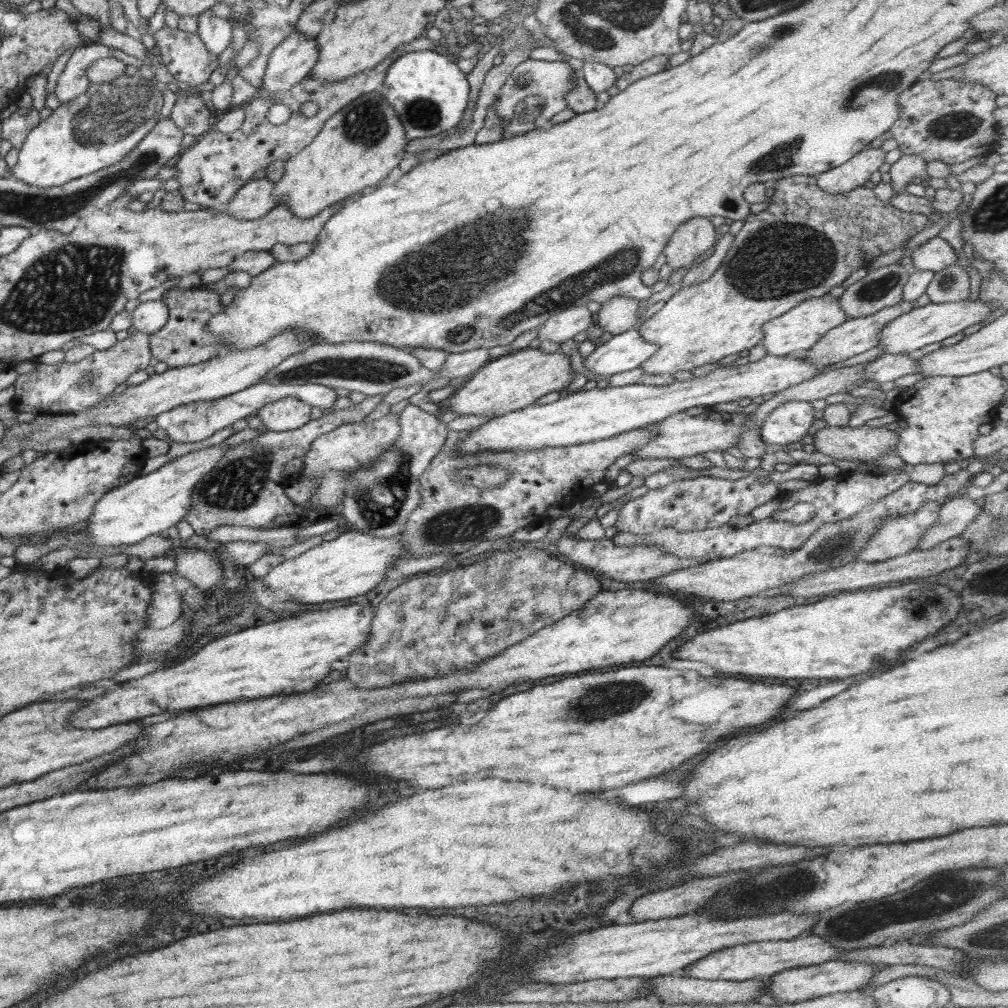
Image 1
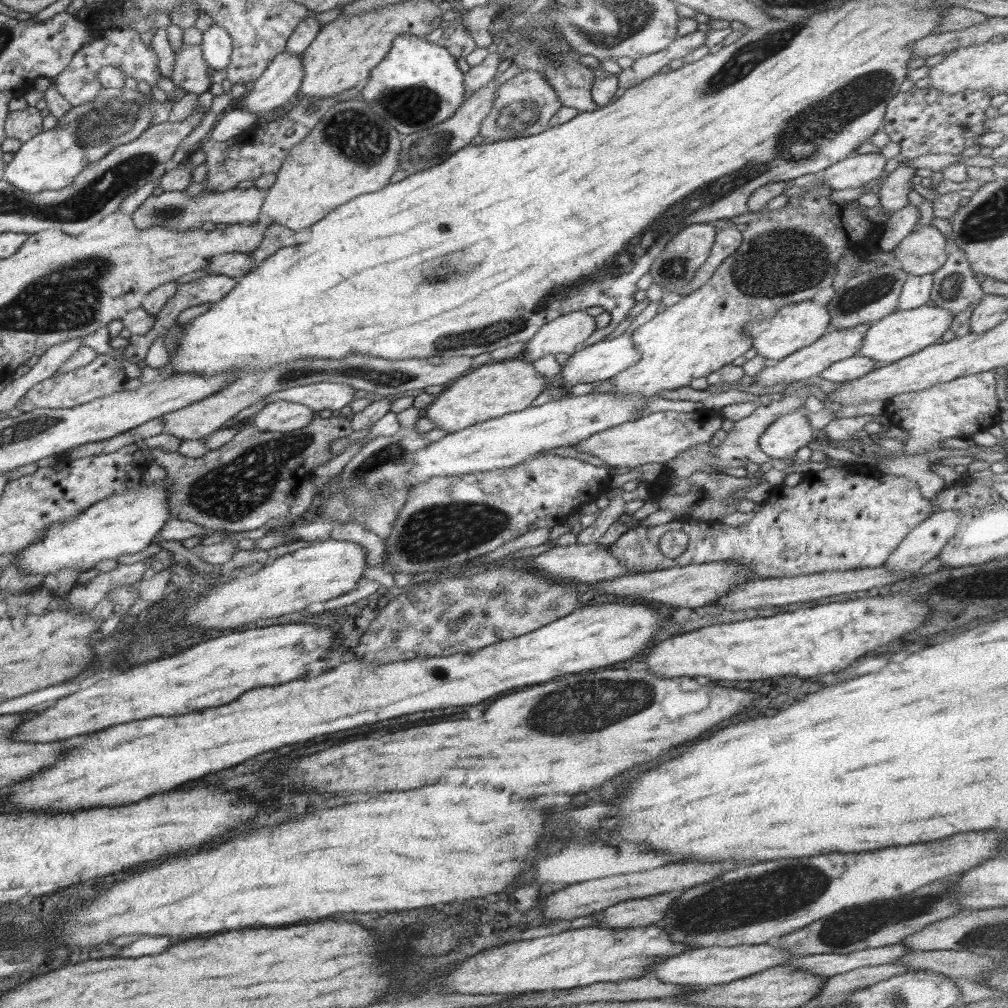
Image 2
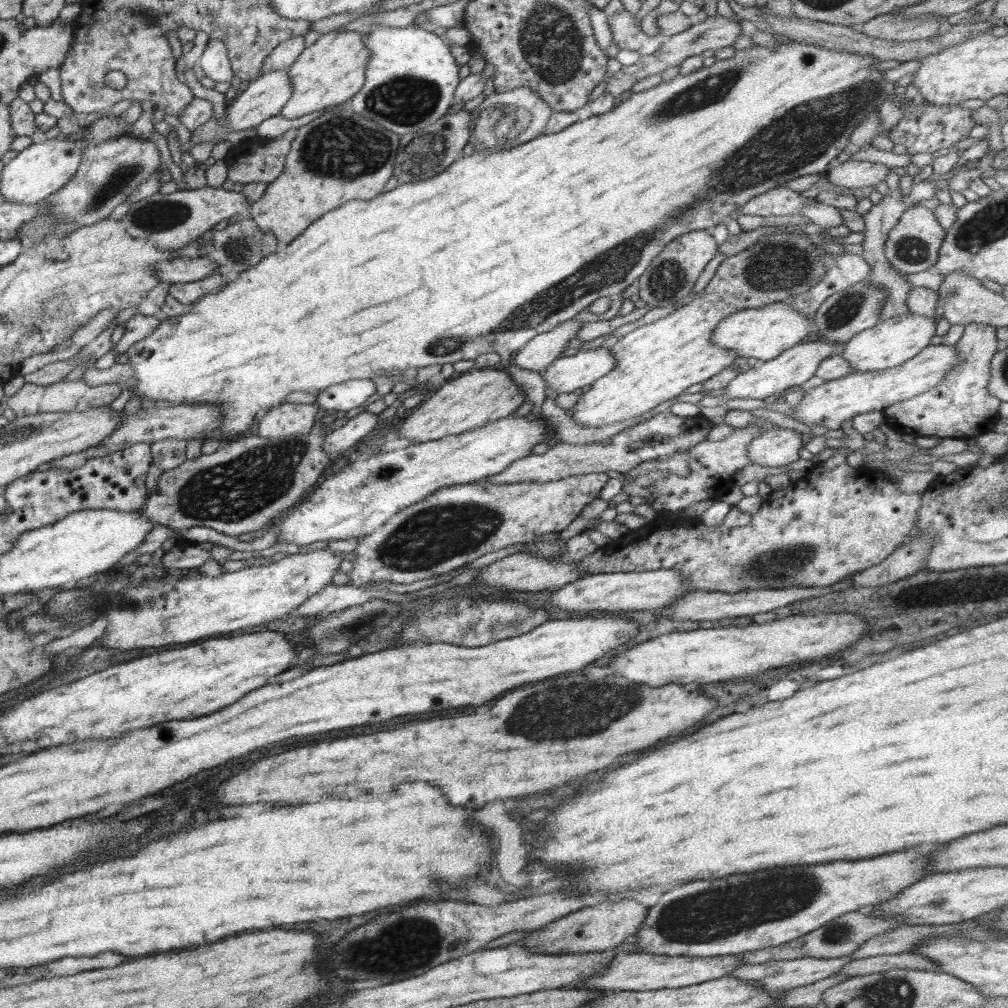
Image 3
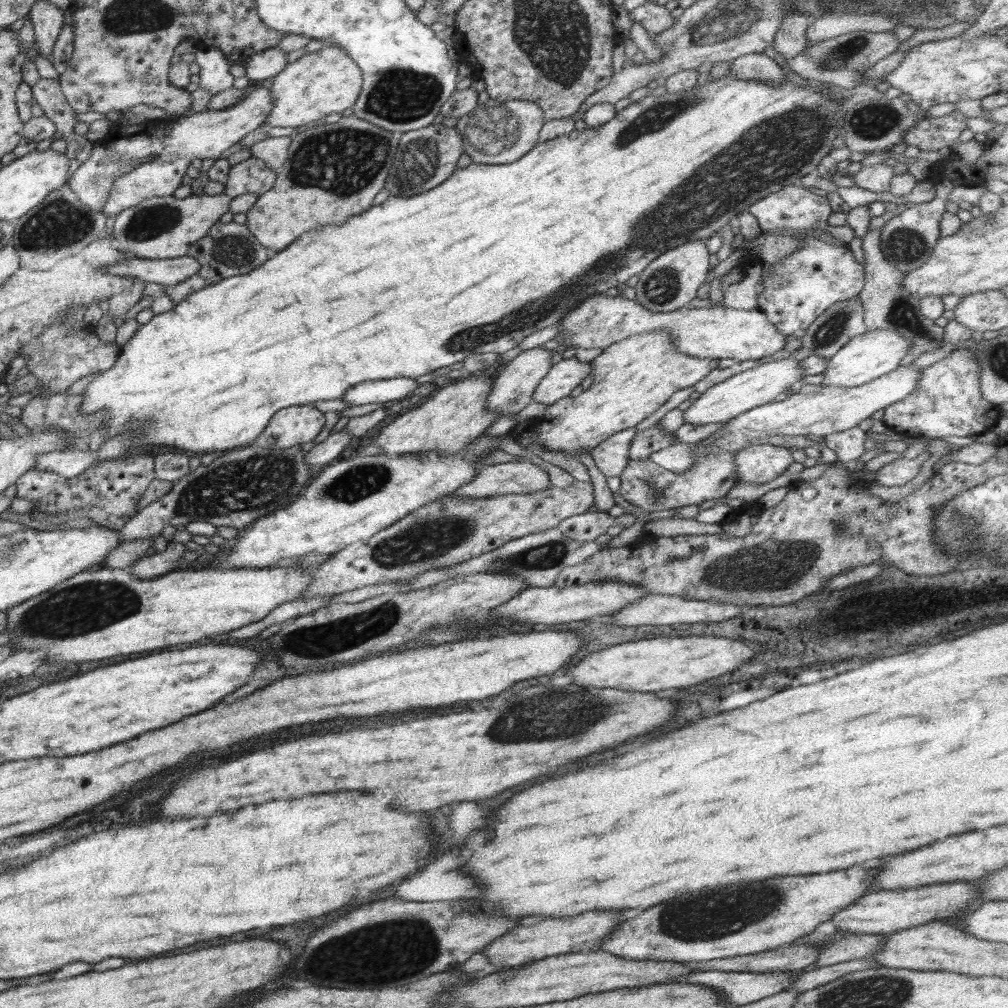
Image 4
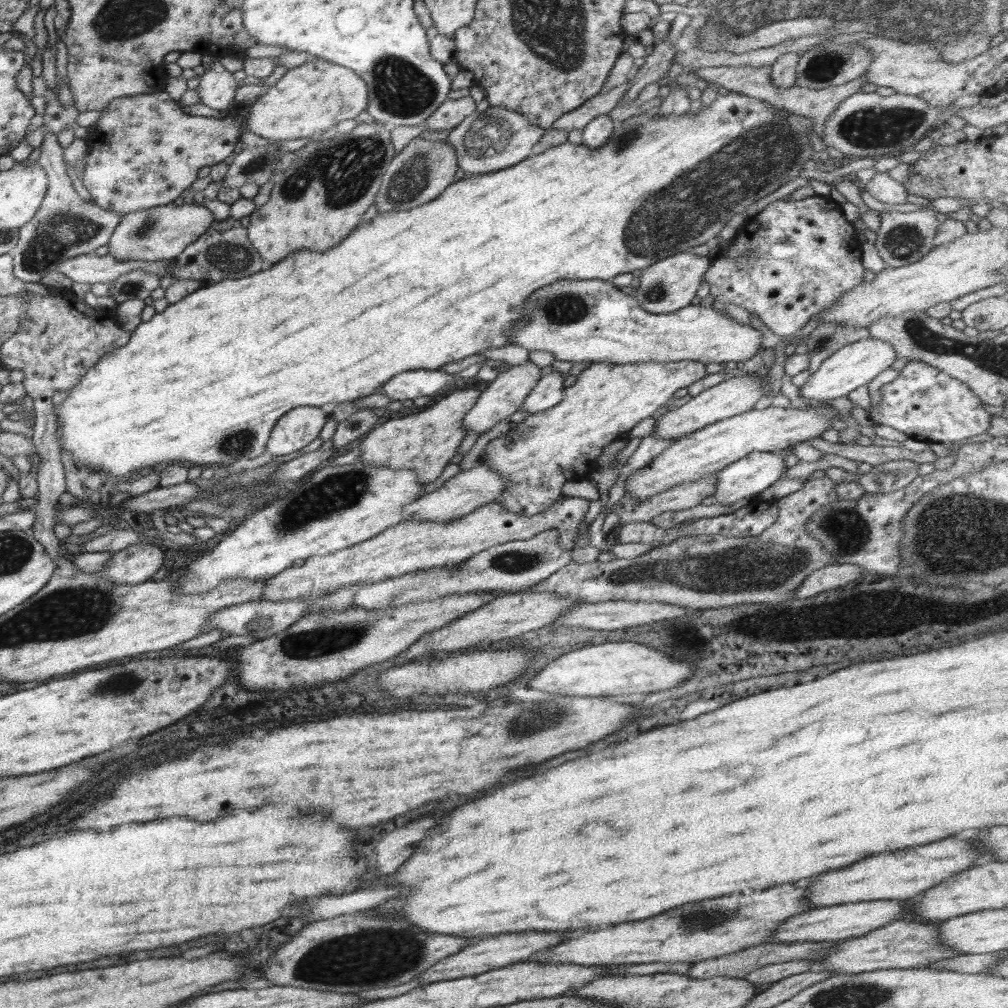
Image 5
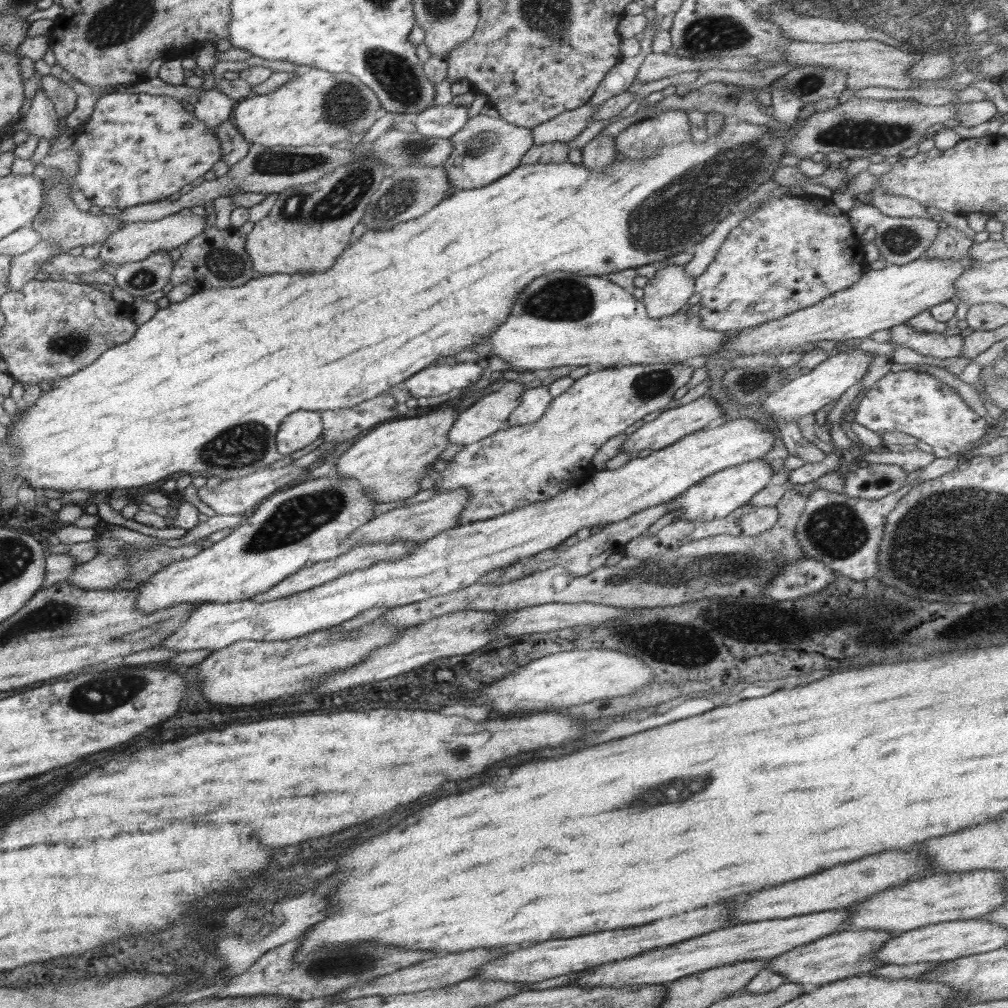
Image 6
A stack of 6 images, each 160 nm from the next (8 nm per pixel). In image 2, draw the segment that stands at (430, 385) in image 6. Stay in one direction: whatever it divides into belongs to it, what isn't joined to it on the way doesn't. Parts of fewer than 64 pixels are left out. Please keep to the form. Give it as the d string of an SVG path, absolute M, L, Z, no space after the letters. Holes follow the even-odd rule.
M319 382L304 386L286 387L284 390L272 392L266 395L264 404L270 404L279 400L305 404L313 411L328 414L332 410L340 410L352 402L355 388L347 384L334 382Z

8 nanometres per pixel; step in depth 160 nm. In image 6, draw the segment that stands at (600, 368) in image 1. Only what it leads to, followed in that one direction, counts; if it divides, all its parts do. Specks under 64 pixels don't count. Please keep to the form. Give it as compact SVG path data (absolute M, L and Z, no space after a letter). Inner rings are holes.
M544 385L528 388L522 393L521 403L510 413L506 426L520 426L540 420L553 396Z

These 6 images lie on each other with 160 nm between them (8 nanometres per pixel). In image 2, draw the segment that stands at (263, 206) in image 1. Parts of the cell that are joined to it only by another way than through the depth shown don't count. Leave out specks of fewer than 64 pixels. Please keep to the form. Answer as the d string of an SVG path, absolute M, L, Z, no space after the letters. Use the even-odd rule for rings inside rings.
M254 186L246 189L236 187L226 192L201 193L201 196L196 199L188 197L184 191L163 192L159 196L150 195L131 214L131 220L137 230L162 226L162 228L170 228L174 232L198 230L204 222L251 225L257 222L262 215L261 206L264 204L264 193Z

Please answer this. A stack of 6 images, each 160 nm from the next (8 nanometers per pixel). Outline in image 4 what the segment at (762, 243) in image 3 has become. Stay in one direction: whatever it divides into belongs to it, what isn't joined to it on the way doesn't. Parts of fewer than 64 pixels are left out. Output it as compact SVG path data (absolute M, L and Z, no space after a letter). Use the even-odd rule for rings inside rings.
M646 331L639 335L629 336L620 342L611 344L590 364L594 381L587 390L576 396L569 395L558 400L546 409L542 417L531 419L530 428L536 430L536 442L548 450L562 450L579 460L580 453L589 453L609 436L621 430L635 427L644 418L658 410L674 392L694 386L713 372L719 360L701 359L678 352L671 336L666 331Z

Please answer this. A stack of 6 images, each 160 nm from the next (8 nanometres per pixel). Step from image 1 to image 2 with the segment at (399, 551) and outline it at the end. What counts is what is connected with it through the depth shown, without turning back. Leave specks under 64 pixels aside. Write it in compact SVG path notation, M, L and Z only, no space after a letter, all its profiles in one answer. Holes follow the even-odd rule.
M342 539L315 541L264 565L255 574L239 574L224 583L212 584L202 598L188 608L184 626L192 628L234 628L260 618L304 610L312 602L324 602L355 590L364 582L367 560L359 544Z

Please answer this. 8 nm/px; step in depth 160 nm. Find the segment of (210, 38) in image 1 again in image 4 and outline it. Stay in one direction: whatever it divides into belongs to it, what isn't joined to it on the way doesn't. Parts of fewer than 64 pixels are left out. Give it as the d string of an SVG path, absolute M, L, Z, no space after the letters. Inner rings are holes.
M198 47L194 53L196 64L200 66L200 87L213 95L233 87L235 78L230 73L231 63L219 48Z

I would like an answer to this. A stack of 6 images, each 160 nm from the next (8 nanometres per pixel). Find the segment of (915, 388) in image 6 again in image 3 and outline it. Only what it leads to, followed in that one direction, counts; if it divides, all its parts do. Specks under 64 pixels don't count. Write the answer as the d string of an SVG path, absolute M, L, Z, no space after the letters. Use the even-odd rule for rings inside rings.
M981 324L966 325L955 346L959 354L958 365L928 392L887 406L882 411L882 422L908 439L934 436L942 439L962 438L972 442L978 435L992 431L1002 419L998 413L1001 400L987 391L991 380L991 360L998 345L994 327Z

